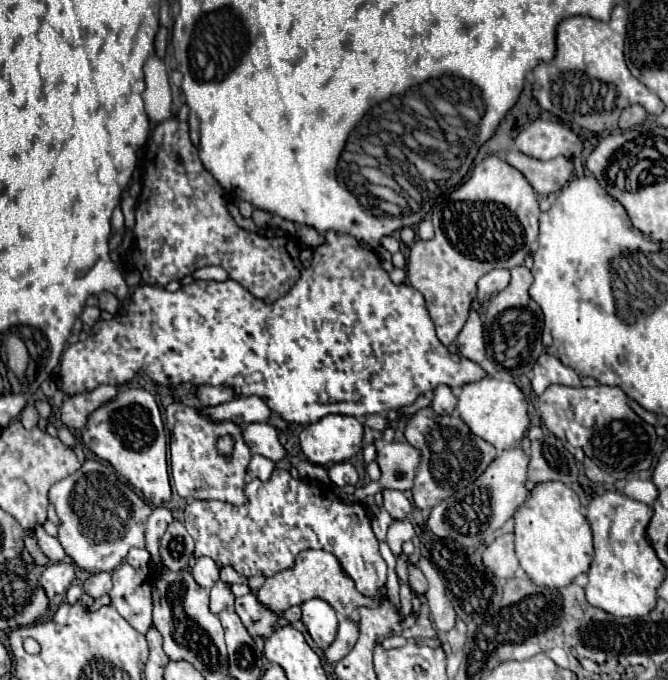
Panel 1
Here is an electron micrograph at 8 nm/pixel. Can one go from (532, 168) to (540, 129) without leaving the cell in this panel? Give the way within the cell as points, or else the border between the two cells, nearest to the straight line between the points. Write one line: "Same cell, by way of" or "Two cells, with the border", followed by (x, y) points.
Two cells, with the border (515, 148), (518, 148), (522, 153), (530, 157), (535, 157), (542, 161), (547, 161), (557, 156), (569, 157), (575, 161)

